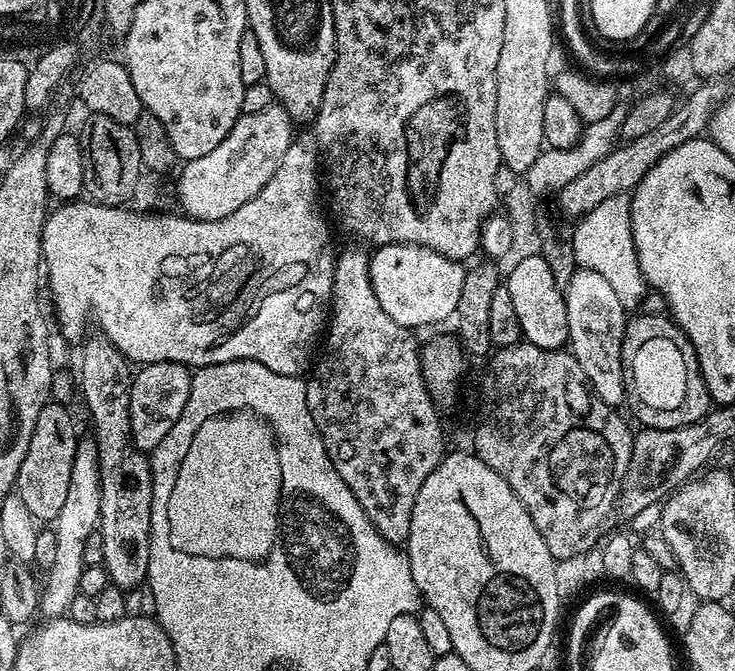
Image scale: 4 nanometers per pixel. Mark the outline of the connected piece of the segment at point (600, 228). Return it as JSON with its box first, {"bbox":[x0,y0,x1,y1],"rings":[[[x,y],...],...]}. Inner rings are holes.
{"bbox":[570,192,646,310],"rings":[[[619,192],[594,206],[586,215],[575,221],[576,229],[572,232],[570,243],[576,255],[579,267],[594,270],[594,274],[602,274],[606,282],[614,289],[614,294],[622,302],[625,310],[636,310],[644,300],[646,281],[632,237],[632,197],[629,193]]]}

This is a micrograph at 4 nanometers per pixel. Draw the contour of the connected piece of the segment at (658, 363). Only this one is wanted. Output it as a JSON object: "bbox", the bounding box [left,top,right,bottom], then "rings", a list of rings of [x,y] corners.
{"bbox":[622,315,714,428],"rings":[[[667,315],[664,316],[636,316],[633,320],[631,317],[624,325],[622,362],[624,363],[624,391],[626,393],[626,404],[627,407],[632,407],[633,414],[641,420],[641,425],[643,425],[644,428],[681,428],[687,424],[693,424],[694,422],[703,420],[714,404],[712,397],[708,395],[708,387],[704,381],[703,372],[700,369],[700,362],[696,357],[694,346],[688,340],[688,336],[676,325],[676,321],[669,318]]]}

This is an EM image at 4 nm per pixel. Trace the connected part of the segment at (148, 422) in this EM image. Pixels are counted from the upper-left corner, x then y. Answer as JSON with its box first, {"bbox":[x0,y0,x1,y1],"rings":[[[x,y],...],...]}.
{"bbox":[129,362,193,454],"rings":[[[178,362],[145,364],[133,375],[129,404],[130,430],[133,442],[141,452],[148,454],[155,450],[162,438],[170,434],[174,422],[182,418],[182,410],[186,410],[186,402],[190,398],[193,375],[193,369]]]}

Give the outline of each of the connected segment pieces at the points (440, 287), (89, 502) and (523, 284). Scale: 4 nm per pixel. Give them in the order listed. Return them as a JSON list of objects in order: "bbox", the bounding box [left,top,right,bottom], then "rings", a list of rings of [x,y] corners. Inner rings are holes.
[{"bbox":[369,244,466,328],"rings":[[[385,244],[377,247],[369,259],[371,285],[380,305],[403,328],[436,324],[456,312],[462,294],[466,270],[459,262],[417,244]]]},{"bbox":[39,438,100,618],"rings":[[[88,438],[75,445],[72,453],[72,470],[70,472],[70,490],[66,490],[66,503],[58,510],[55,520],[51,521],[50,531],[54,534],[54,542],[58,542],[54,566],[46,569],[40,591],[39,615],[44,618],[55,618],[65,615],[80,591],[78,578],[82,578],[82,570],[86,567],[84,555],[86,542],[90,534],[100,527],[100,460],[95,439]]]},{"bbox":[506,255,568,350],"rings":[[[541,255],[525,258],[514,269],[506,272],[506,287],[510,290],[510,298],[514,310],[518,313],[518,323],[522,325],[522,337],[527,343],[554,350],[563,349],[568,344],[568,319],[566,318],[566,302],[564,293],[554,282],[553,271],[546,264]]]}]

